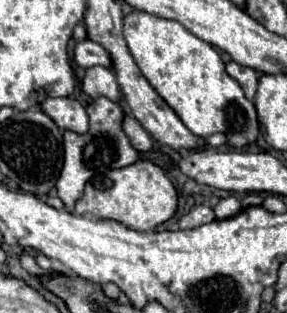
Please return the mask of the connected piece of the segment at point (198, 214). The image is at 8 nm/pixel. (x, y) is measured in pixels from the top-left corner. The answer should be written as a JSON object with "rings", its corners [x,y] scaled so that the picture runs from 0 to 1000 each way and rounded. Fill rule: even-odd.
{"rings":[[[683,658],[669,665],[655,684],[641,684],[627,696],[627,735],[662,735],[662,728],[690,728],[711,722],[725,709],[746,703],[746,677],[725,658]]]}

